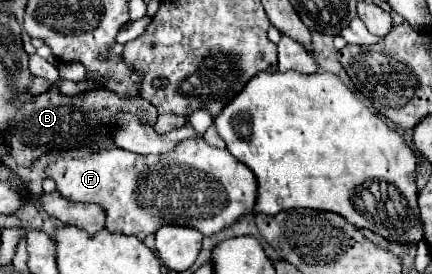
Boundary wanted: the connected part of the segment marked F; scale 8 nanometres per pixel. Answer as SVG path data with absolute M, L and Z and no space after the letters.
M203 136L187 138L185 142L179 142L173 152L159 156L141 156L121 148L103 148L85 158L57 156L49 160L45 174L55 182L57 192L67 200L99 204L105 210L105 230L133 234L139 240L155 234L165 224L189 226L205 236L211 236L237 222L243 214L251 212L257 198L255 174L243 162L237 162L237 158L233 158L227 150L209 146Z

